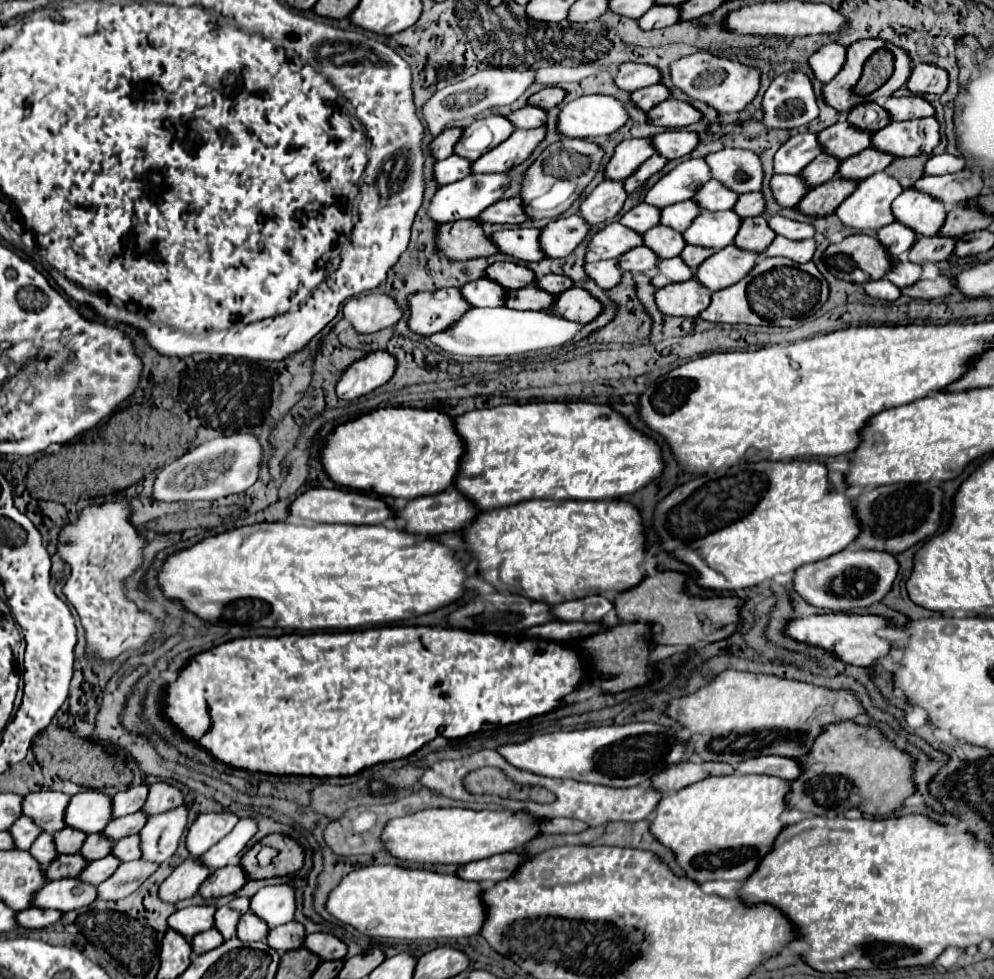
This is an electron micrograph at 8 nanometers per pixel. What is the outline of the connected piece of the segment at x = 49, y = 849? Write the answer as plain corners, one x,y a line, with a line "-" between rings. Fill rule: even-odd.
39,834
39,838
35,838
35,842
29,848
29,854
41,864
45,866
45,862
51,862
51,858
55,858
55,844
51,842
51,834

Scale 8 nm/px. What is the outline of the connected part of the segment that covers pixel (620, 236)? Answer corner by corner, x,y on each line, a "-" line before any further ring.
619,222
607,224
603,230
599,230
589,242
587,242
587,254
585,262
597,262
607,258
619,258
619,254
625,254
631,250
631,246
641,246
641,234
635,234
633,230
627,230

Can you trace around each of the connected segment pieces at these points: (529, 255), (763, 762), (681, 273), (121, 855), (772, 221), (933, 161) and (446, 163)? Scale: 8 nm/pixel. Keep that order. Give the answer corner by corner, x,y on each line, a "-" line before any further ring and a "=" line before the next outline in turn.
513,228
513,230
499,230
489,234
489,240
497,246
499,252
525,260
535,262
543,260
543,254
539,254
539,246
535,246
535,234
539,234
537,228
=
759,756
739,762
735,766
737,774
767,774
791,780
799,774
799,766
795,766
795,758
779,758
779,756
=
679,258
659,260
657,262
657,270
659,270
659,274
651,278
651,284
655,288
663,288
665,284
685,282
687,278
693,278
693,270
687,268
687,266
683,266
683,262
679,262
=
133,834
133,836
127,836
119,842
115,842
113,848
111,848
111,854
121,862
137,860
139,858
139,836
=
779,214
767,218
767,224
771,226
771,230
775,230
777,236
785,236
789,240
805,240
805,238
811,238
815,234
811,224
793,222
793,220
787,220
787,218
779,216
=
941,154
941,156
929,156
929,160
923,166
925,174
951,174
957,170
965,168
965,160
959,156
951,156
951,154
=
449,156
445,160
437,160
433,164
433,178
439,186
449,184
449,182
457,182
467,176
469,164
471,162
467,162
465,158
455,158
455,156

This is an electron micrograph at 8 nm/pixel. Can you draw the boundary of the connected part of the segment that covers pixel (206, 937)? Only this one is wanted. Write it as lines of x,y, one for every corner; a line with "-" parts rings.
211,928
203,934
197,934
191,942
191,948
193,948
195,954
205,954
205,952
209,952
209,950
221,946
221,944
223,944
223,936

